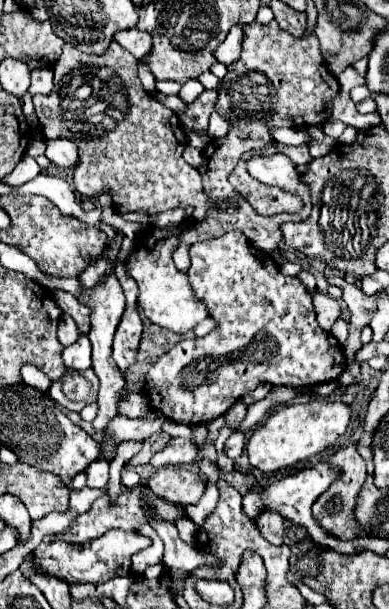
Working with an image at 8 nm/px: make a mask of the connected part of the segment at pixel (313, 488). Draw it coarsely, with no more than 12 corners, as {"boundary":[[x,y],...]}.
{"boundary":[[328,462],[286,476],[262,492],[244,494],[256,520],[262,508],[304,526],[334,550],[338,538],[314,522],[310,508],[342,470]]}

